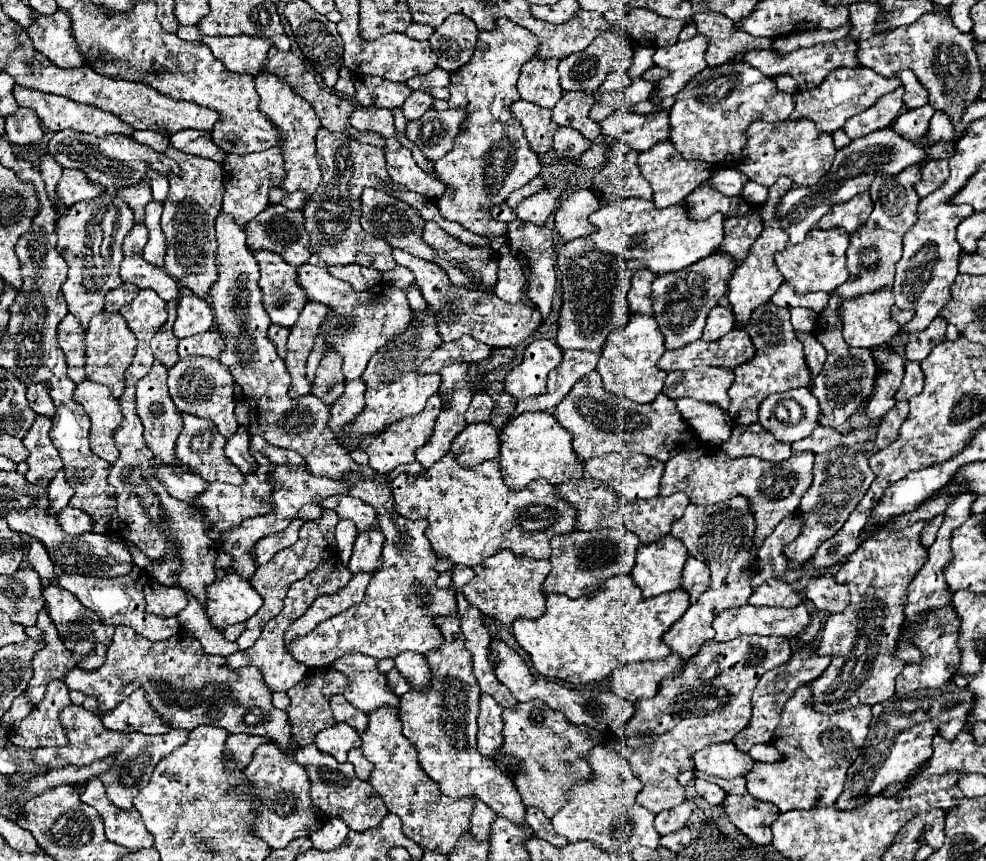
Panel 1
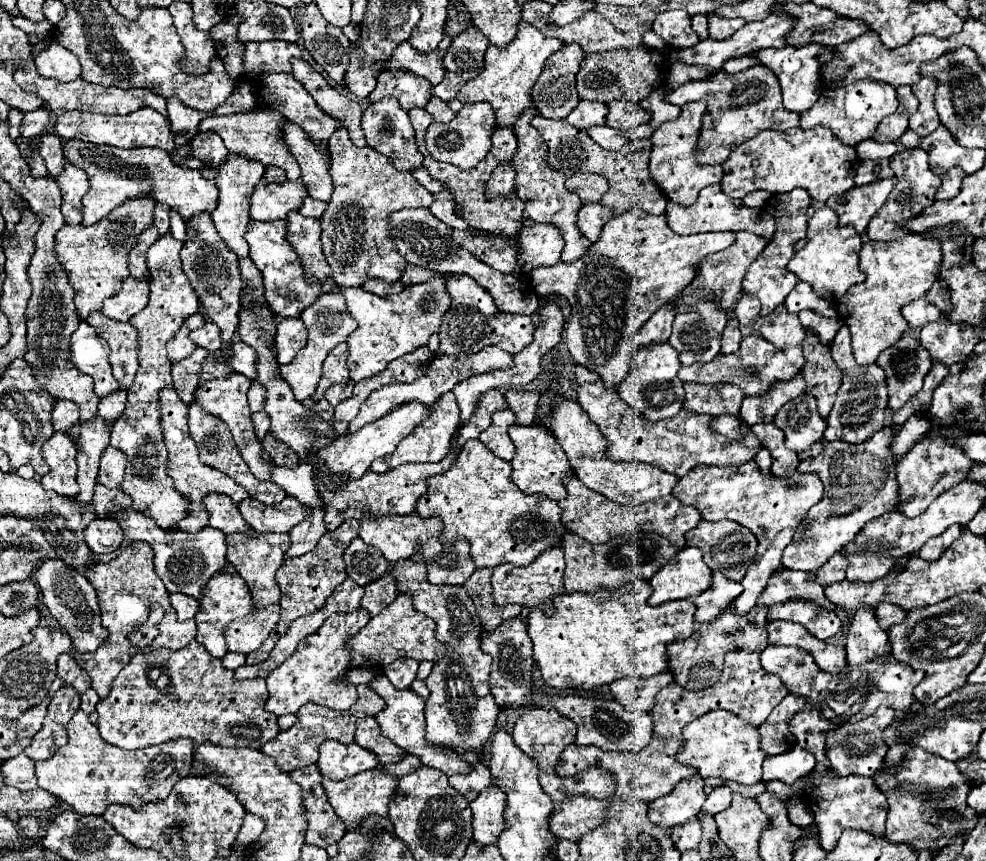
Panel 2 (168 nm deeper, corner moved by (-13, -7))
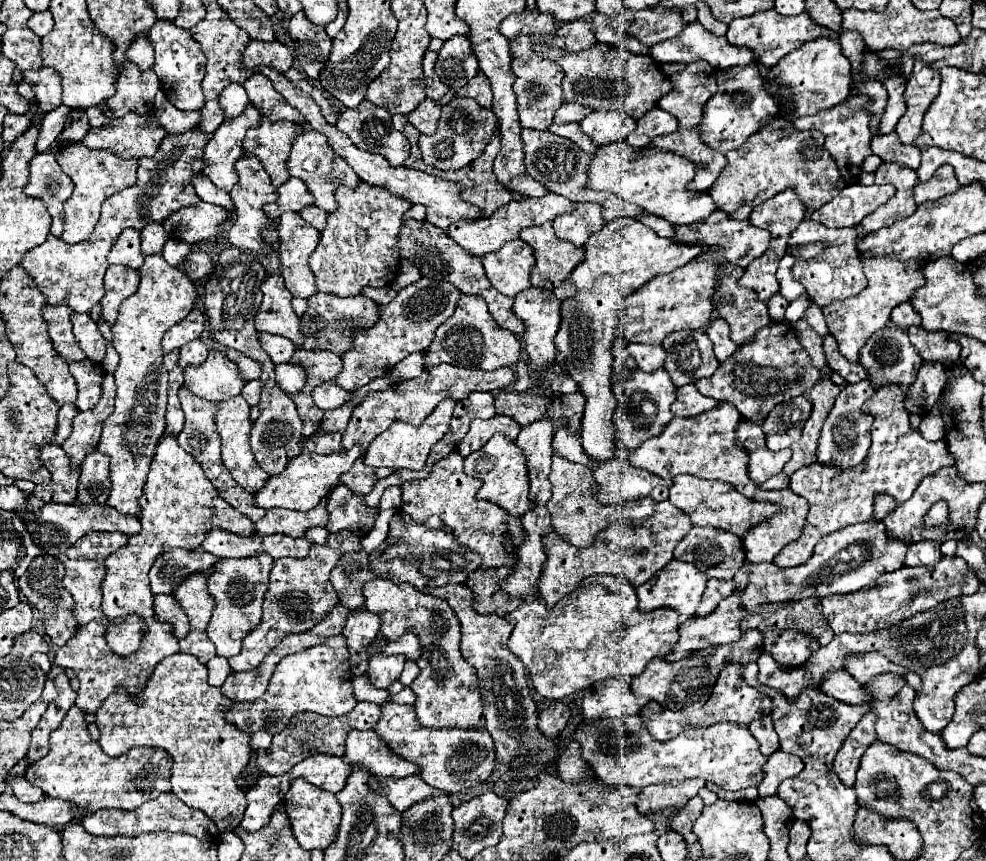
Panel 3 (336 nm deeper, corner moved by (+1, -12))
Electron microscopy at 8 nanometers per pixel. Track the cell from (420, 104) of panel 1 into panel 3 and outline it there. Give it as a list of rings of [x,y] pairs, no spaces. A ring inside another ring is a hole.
[[[424,100],[418,104],[418,108],[414,112],[408,114],[408,120],[412,126],[416,126],[422,134],[434,134],[436,132],[436,124],[440,118],[440,102],[434,100]]]

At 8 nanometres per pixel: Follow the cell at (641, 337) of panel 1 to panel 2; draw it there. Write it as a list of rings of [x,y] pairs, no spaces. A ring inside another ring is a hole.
[[[660,345],[656,349],[644,347],[638,349],[630,361],[630,369],[624,377],[624,381],[618,385],[618,395],[642,417],[650,421],[660,421],[660,419],[670,419],[682,409],[684,401],[684,387],[682,381],[676,379],[676,373],[680,369],[678,355],[674,347]]]

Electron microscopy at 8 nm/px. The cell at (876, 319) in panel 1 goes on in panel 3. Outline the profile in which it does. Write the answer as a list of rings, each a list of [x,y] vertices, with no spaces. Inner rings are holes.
[[[860,254],[860,262],[866,272],[868,286],[858,296],[852,296],[846,300],[836,300],[822,308],[830,334],[838,342],[840,354],[850,362],[858,362],[860,350],[864,348],[866,340],[890,322],[892,308],[908,302],[910,296],[914,296],[914,292],[922,284],[922,264],[926,264],[926,260],[922,260],[922,258],[894,260],[894,258],[882,258],[882,256],[874,258],[874,256],[862,256],[862,254]]]

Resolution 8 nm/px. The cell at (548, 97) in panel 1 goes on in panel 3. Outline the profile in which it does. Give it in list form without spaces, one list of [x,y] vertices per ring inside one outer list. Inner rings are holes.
[[[518,36],[518,40],[514,40],[510,44],[512,68],[514,68],[514,74],[516,74],[514,94],[518,98],[518,114],[520,114],[522,128],[548,130],[548,126],[552,124],[554,112],[564,102],[562,86],[560,86],[562,78],[564,78],[564,72],[562,72],[562,66],[558,66],[554,60],[540,58],[534,50],[536,44],[538,44],[538,36]]]

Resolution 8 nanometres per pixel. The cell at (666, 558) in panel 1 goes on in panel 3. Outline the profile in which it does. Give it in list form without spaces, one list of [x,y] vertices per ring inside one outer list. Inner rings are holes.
[[[670,560],[670,564],[666,564],[666,568],[658,576],[650,578],[648,582],[644,582],[642,586],[636,588],[638,608],[642,612],[650,612],[656,608],[672,608],[680,616],[692,618],[696,614],[696,608],[698,608],[700,596],[706,588],[706,582],[708,582],[708,576],[704,576],[704,572],[698,572],[698,568],[694,568],[694,564],[682,562],[682,560]]]

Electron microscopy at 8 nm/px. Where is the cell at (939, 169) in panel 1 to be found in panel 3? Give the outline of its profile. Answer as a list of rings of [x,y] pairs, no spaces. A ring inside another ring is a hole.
[[[940,166],[936,174],[930,178],[930,182],[918,182],[914,188],[914,198],[918,204],[930,202],[930,200],[940,200],[942,196],[956,192],[960,188],[954,168],[952,166]]]

